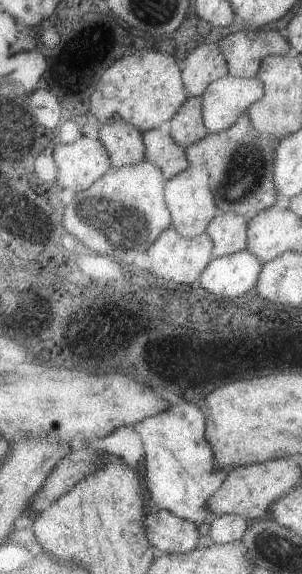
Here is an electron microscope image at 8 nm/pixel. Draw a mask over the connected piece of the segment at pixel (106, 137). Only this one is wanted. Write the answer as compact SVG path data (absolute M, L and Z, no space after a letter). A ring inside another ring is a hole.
M121 120L110 121L104 124L99 139L109 150L113 169L146 159L144 132L132 123Z

